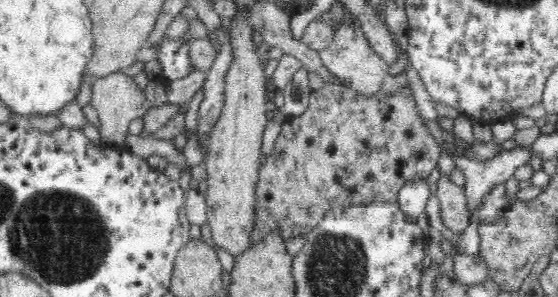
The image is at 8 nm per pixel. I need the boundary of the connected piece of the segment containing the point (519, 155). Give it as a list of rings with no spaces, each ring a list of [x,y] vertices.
[[[453,145],[450,149],[440,149],[440,154],[447,154],[453,158],[456,169],[465,174],[464,193],[466,196],[466,209],[472,217],[484,204],[484,199],[490,191],[503,184],[512,175],[518,173],[519,166],[528,165],[531,160],[529,147],[518,150],[501,150],[498,155],[485,162],[465,155],[464,149]]]

